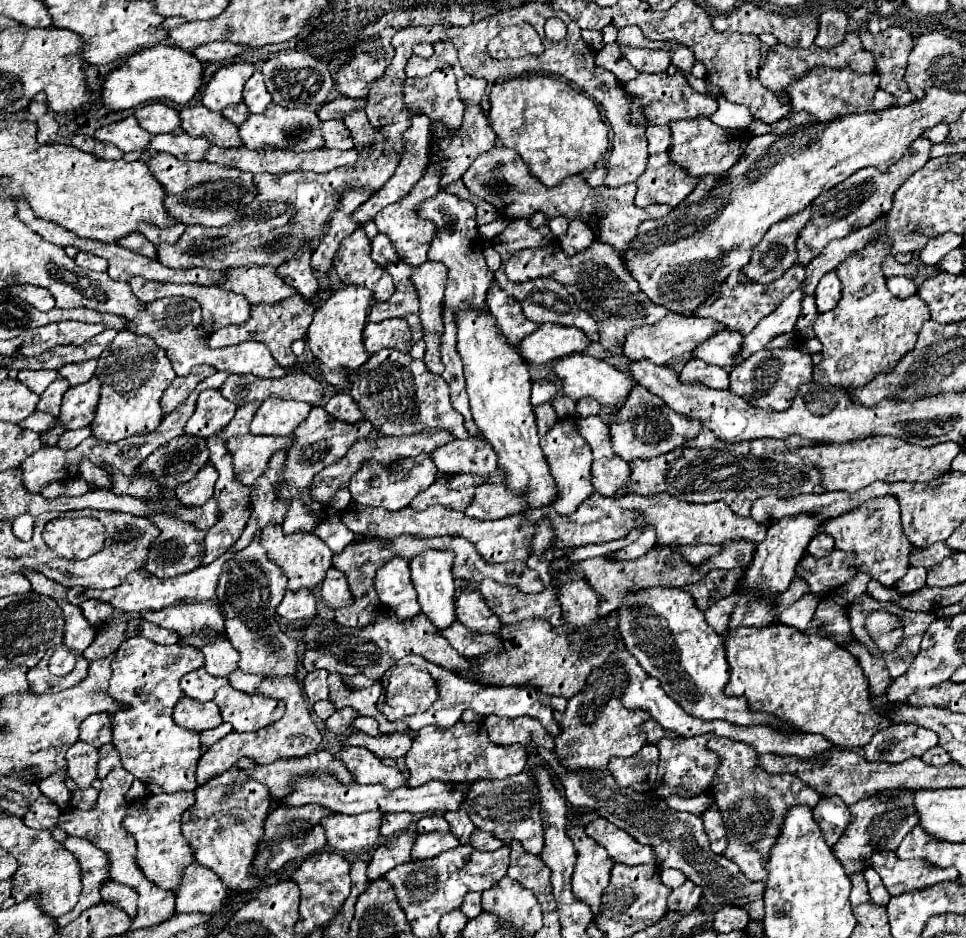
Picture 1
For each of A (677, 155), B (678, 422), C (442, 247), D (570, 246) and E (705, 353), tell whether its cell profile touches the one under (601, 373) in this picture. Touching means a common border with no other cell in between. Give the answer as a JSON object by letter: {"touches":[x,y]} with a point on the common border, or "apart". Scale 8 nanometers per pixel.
{"A":"apart","B":{"touches":[624,399]},"C":"apart","D":"apart","E":"apart"}

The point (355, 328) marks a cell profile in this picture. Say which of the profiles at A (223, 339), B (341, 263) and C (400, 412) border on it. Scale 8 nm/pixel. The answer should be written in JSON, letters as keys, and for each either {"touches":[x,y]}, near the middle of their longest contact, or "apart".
{"A":{"touches":[310,323]},"B":{"touches":[363,287]},"C":{"touches":[351,370]}}

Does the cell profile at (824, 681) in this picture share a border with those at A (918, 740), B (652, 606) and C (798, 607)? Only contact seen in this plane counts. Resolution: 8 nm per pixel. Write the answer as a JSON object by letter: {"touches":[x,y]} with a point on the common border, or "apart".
{"A":{"touches":[875,733]},"B":{"touches":[744,697]},"C":{"touches":[792,626]}}

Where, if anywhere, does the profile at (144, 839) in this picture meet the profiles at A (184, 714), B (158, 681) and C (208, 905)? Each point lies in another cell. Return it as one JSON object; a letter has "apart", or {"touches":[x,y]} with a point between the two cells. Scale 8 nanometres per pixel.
{"A":"apart","B":{"touches":[177,791]},"C":{"touches":[181,875]}}

